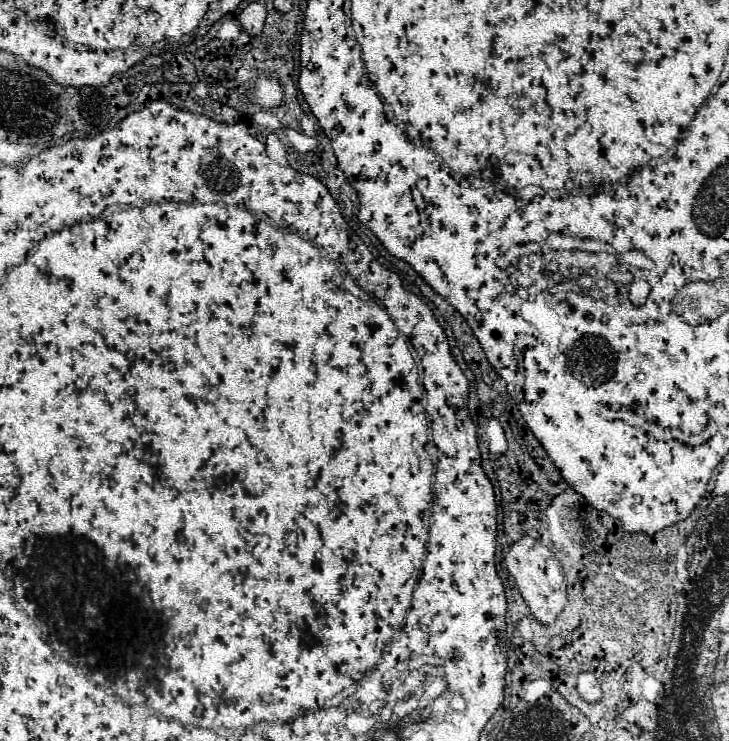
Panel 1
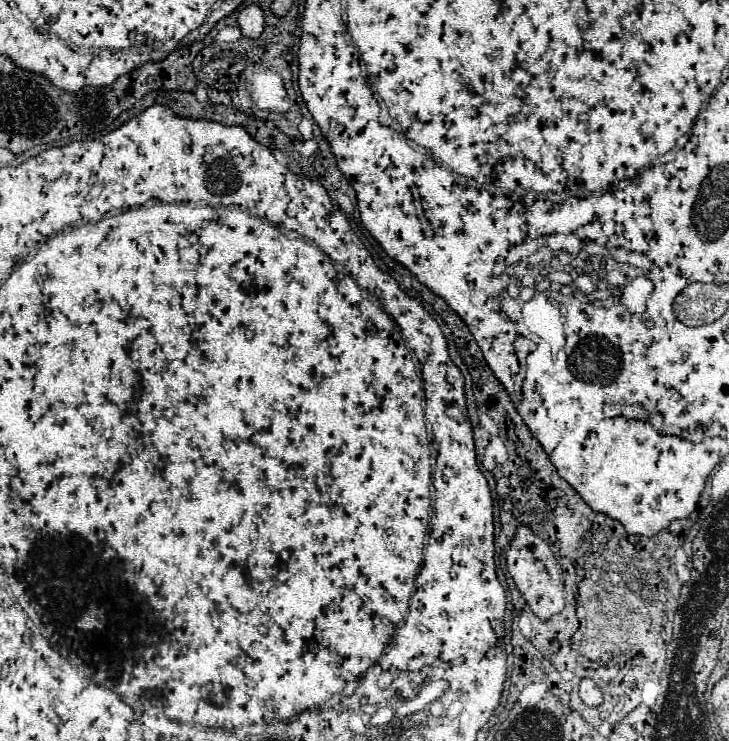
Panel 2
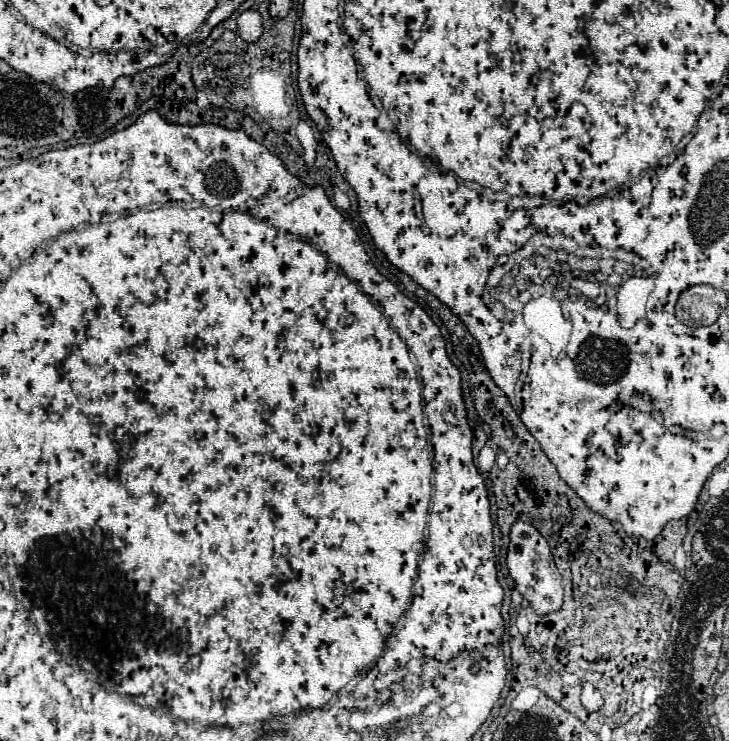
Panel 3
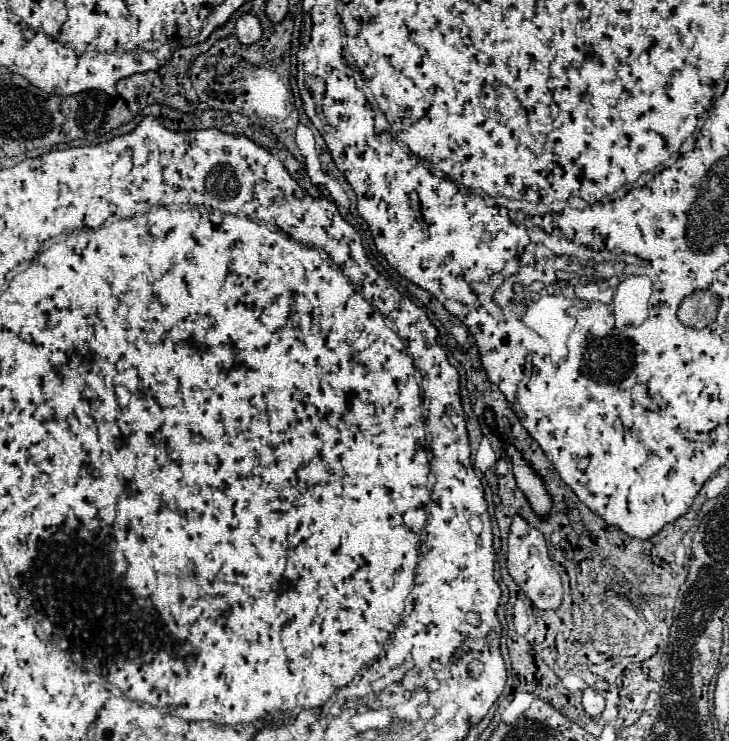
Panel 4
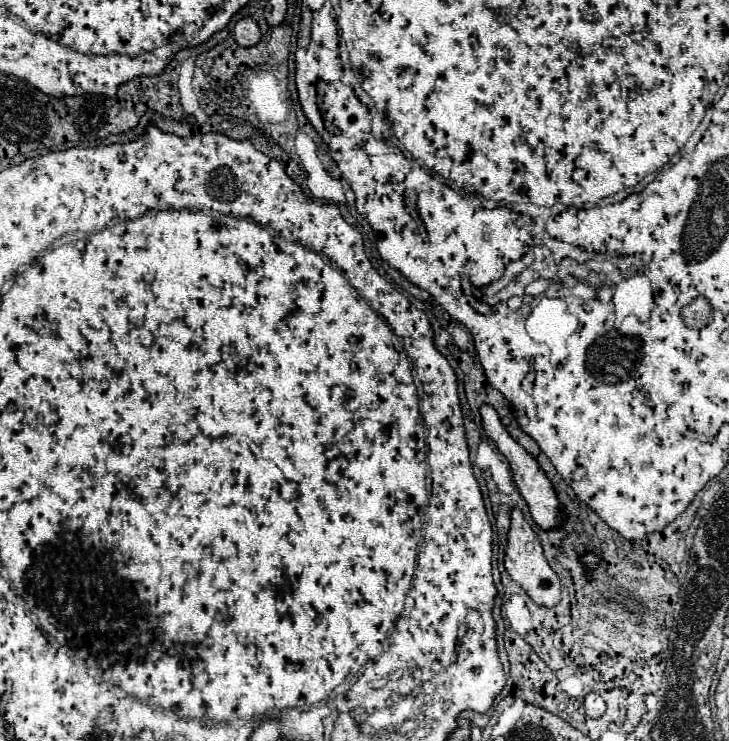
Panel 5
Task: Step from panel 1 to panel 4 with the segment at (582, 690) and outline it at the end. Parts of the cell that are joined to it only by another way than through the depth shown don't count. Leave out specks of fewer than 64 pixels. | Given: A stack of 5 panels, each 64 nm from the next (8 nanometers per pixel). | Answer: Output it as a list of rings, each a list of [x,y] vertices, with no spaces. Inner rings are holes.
[[[586,688],[582,696],[582,706],[590,716],[598,716],[604,710],[604,698],[596,690]]]

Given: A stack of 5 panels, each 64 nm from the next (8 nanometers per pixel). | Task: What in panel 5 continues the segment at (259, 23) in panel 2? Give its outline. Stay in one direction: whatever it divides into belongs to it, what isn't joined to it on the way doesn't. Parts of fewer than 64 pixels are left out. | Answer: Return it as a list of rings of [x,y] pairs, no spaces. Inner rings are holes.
[[[242,18],[242,20],[238,20],[238,24],[234,26],[234,38],[244,48],[256,46],[260,42],[260,28],[254,22],[254,18]]]

